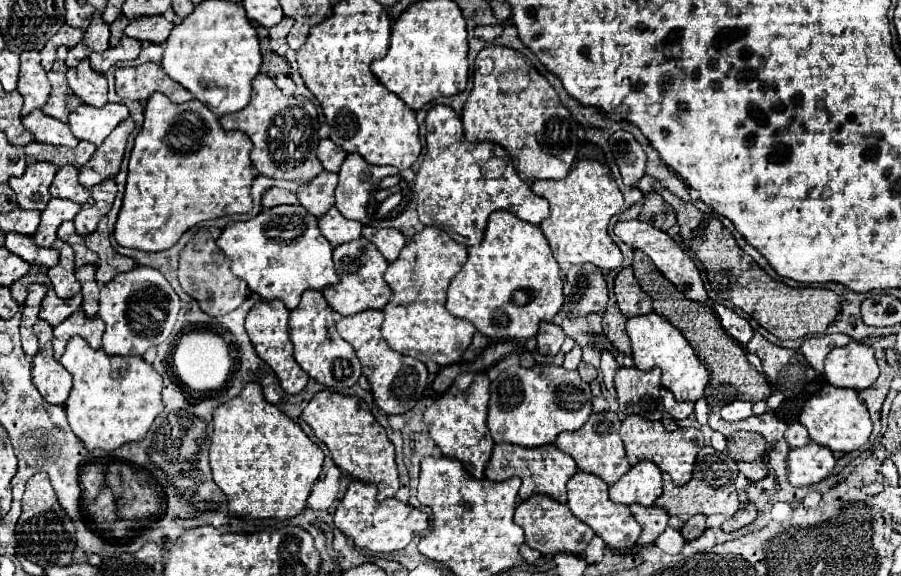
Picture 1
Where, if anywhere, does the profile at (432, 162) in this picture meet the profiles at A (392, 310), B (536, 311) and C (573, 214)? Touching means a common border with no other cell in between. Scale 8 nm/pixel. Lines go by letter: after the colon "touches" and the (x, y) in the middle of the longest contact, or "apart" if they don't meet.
A: touches (436, 227)
B: touches (506, 210)
C: touches (545, 199)

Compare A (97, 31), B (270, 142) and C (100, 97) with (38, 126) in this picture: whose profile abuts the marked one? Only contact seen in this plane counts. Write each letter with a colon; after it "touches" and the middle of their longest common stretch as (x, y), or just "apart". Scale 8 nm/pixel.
A: apart
B: apart
C: apart

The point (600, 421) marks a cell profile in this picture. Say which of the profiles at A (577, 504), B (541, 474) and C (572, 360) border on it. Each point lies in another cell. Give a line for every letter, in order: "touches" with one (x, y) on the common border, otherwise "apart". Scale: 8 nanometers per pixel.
A: touches (595, 475)
B: touches (567, 455)
C: apart

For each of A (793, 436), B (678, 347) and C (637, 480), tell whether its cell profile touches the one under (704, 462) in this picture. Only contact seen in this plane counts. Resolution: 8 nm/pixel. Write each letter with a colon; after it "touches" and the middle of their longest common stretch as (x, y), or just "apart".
A: apart
B: apart
C: touches (662, 489)

